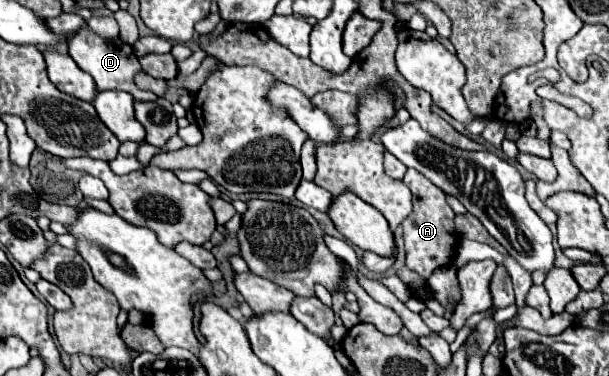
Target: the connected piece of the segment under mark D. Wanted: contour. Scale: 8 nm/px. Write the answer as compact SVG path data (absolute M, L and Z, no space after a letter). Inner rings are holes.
M87 25L79 29L81 35L75 35L67 45L69 45L69 55L73 57L73 61L85 71L89 73L95 83L97 83L97 89L99 91L129 91L133 95L133 99L139 99L139 101L153 101L157 99L155 93L151 91L143 91L135 85L133 81L133 75L137 71L141 71L141 65L133 53L133 47L131 45L125 45L121 39L103 39L99 35L95 35Z

